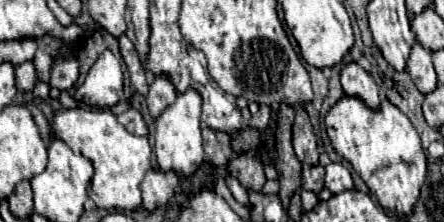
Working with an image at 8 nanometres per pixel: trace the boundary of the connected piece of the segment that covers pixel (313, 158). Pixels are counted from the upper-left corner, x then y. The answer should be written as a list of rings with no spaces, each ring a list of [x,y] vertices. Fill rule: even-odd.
[[[303,106],[297,108],[295,122],[293,122],[293,148],[301,164],[305,166],[317,166],[319,164],[319,152],[317,152],[317,138],[313,132],[313,126],[309,122],[309,116]]]

